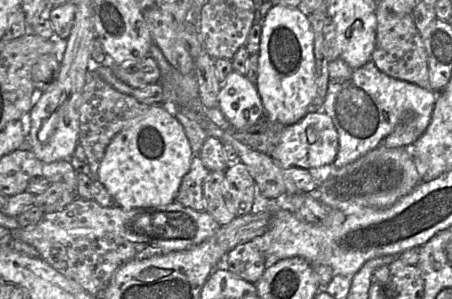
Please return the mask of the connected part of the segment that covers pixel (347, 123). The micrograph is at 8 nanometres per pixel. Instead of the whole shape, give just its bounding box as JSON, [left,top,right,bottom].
[321,58,436,168]

